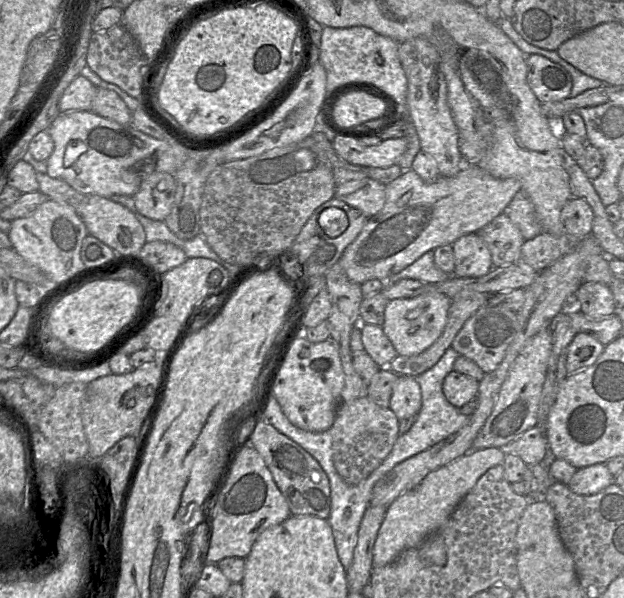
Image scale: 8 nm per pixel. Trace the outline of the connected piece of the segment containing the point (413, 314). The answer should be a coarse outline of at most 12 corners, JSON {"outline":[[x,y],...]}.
{"outline":[[442,293],[389,300],[382,329],[398,355],[442,334]]}

